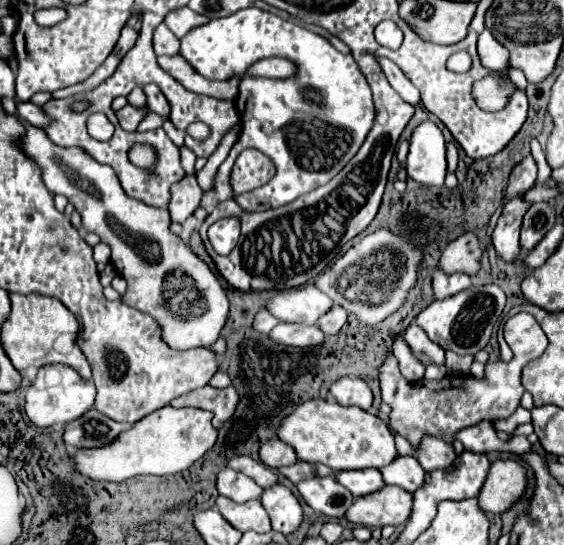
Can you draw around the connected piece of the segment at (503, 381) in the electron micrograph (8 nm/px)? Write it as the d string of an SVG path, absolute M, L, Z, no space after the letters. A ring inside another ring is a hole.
M514 349L514 359L510 363L486 363L484 377L472 377L472 375L444 375L442 379L418 379L418 381L406 381L398 369L398 361L394 355L386 355L382 367L380 367L380 391L382 401L392 407L390 413L390 427L402 435L412 447L418 447L422 437L432 435L448 445L456 439L456 433L460 429L472 427L480 421L496 421L496 419L508 419L520 405L524 387L520 383L520 375L524 365L532 357L528 351Z

